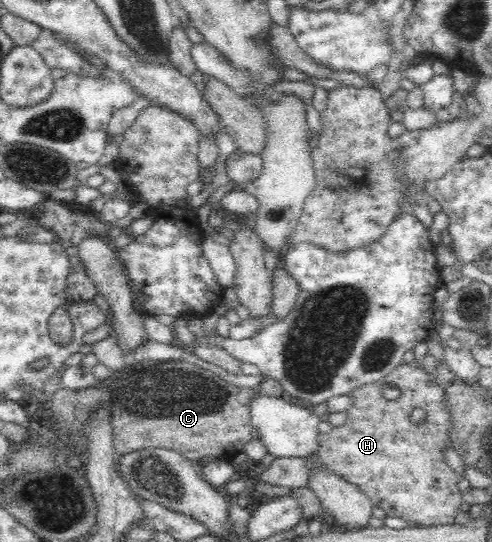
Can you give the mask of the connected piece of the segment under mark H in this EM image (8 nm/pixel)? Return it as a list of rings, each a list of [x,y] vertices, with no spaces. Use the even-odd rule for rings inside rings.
[[[420,361],[403,363],[384,378],[373,383],[354,387],[346,396],[350,400],[348,409],[344,411],[344,423],[338,427],[331,427],[328,433],[319,433],[320,449],[316,457],[308,458],[276,458],[268,469],[257,479],[283,489],[308,488],[309,481],[320,472],[334,474],[344,479],[344,482],[356,486],[372,506],[383,509],[387,517],[400,517],[401,519],[423,523],[423,525],[436,526],[452,524],[459,506],[463,503],[462,493],[458,490],[459,477],[448,466],[448,453],[453,449],[451,431],[453,430],[453,415],[449,407],[450,398],[447,388],[438,386],[438,379],[432,373],[426,373]],[[395,383],[401,390],[401,396],[394,401],[388,401],[381,393],[382,385]],[[416,407],[427,412],[427,418],[422,425],[409,421],[409,412]]]

